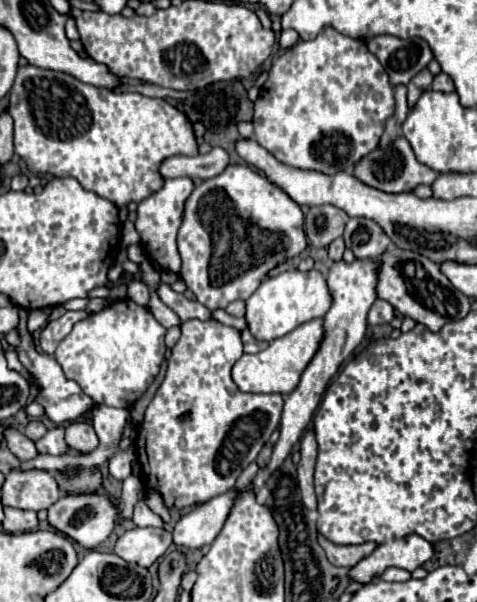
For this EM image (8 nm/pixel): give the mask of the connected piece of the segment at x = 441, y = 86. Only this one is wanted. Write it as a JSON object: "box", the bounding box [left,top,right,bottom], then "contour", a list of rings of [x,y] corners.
{"box":[431,73,455,93],"contour":[[[439,73],[439,75],[433,79],[431,89],[433,89],[433,91],[441,91],[441,93],[451,93],[451,91],[455,91],[455,85],[453,85],[453,81],[449,79],[449,75]]]}

